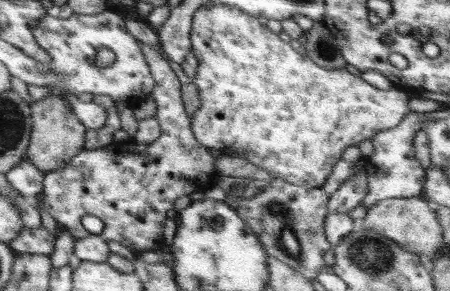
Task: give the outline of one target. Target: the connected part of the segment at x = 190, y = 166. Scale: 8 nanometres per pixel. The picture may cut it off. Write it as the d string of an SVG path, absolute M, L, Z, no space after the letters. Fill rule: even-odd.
M140 43L140 51L146 59L146 65L154 79L156 88L151 97L156 102L157 112L154 117L160 123L162 134L150 144L136 143L132 150L127 149L126 142L112 142L99 149L82 149L64 168L52 170L43 175L44 199L40 206L50 213L58 223L58 229L71 232L76 238L84 238L86 230L80 220L86 214L98 216L104 223L104 228L99 234L105 241L114 240L132 250L136 255L152 249L160 249L165 245L163 226L167 221L166 212L174 208L174 202L180 196L193 192L206 191L210 186L217 184L220 173L215 169L217 153L202 146L193 135L191 117L188 116L180 96L182 85L170 62L160 52L152 50L148 44Z

